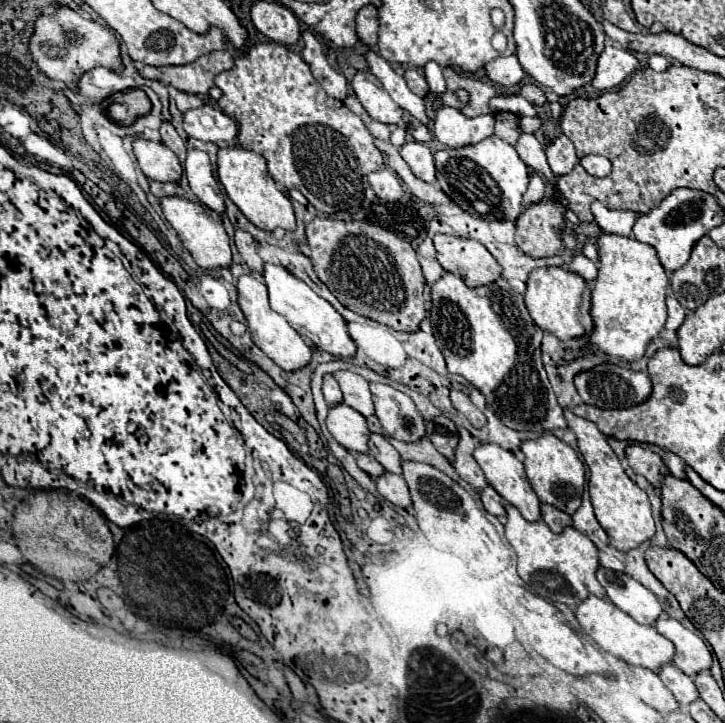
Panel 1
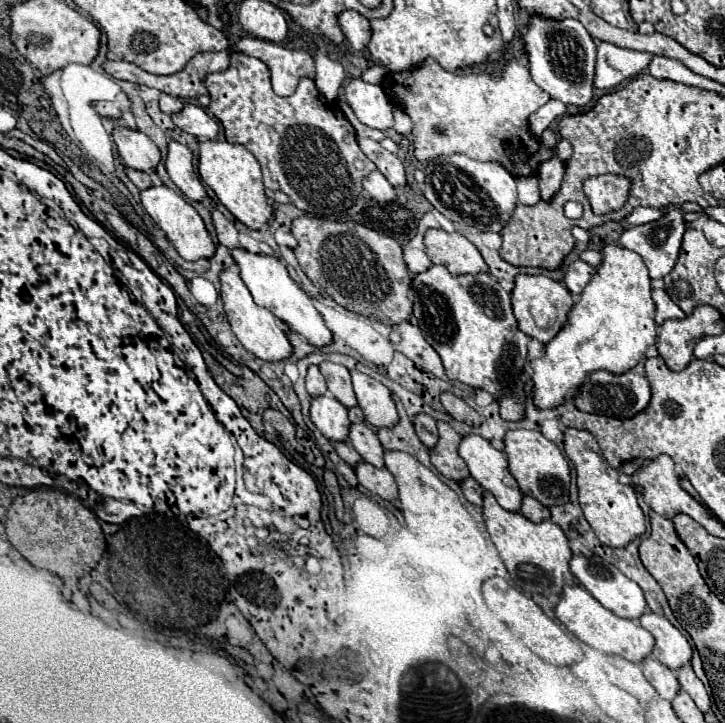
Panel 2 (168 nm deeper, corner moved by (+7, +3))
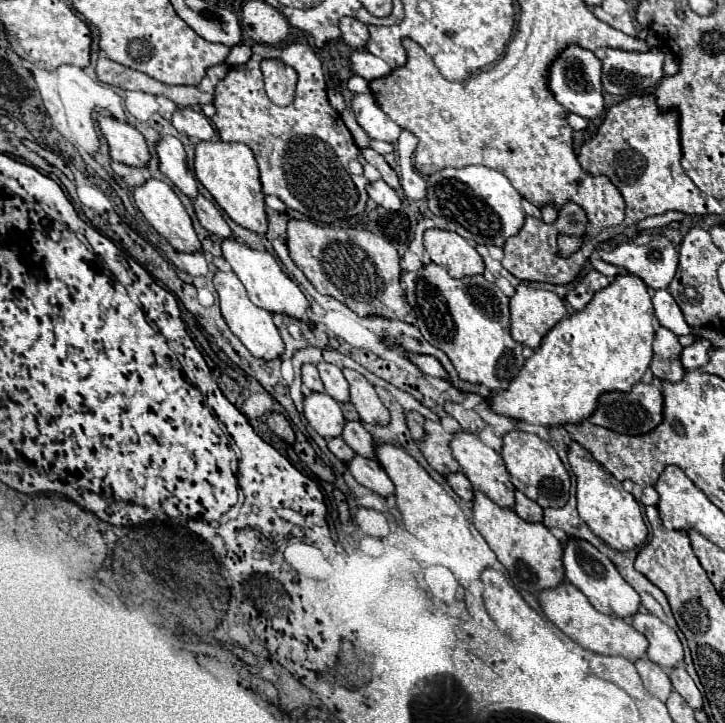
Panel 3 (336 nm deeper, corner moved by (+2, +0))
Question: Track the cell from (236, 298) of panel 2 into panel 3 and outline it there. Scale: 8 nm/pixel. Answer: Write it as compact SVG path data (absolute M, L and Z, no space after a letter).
M215 272L215 290L219 294L219 304L221 304L221 314L229 326L229 330L243 342L243 346L255 356L255 358L263 358L263 360L273 360L277 356L283 354L285 344L279 336L277 326L273 324L273 318L267 310L257 308L249 298L247 292L243 288L243 284L239 282L239 278L233 272Z

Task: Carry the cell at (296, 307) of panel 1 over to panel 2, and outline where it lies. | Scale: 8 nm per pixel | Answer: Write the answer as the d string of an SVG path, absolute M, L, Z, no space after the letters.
M232 249L230 251L234 261L240 267L240 277L246 283L246 287L250 289L254 303L258 303L260 307L266 307L268 311L272 311L278 319L282 319L294 333L302 335L310 345L314 347L326 347L330 345L332 339L332 331L324 325L324 317L320 317L320 313L316 311L316 307L312 305L312 299L290 279L286 267L282 265L280 259L276 257L268 257L268 255L254 255L246 249Z

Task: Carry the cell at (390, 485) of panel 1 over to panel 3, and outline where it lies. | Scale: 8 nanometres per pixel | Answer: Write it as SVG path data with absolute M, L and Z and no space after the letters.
M353 456L347 462L347 468L359 484L377 492L379 496L391 496L395 492L395 486L391 482L391 478L387 476L387 472L381 468L381 464L377 460L363 458L363 456Z

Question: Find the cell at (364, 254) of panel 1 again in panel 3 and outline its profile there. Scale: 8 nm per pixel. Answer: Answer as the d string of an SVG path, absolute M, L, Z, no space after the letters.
M291 218L287 222L285 244L289 248L291 260L317 288L317 292L343 302L357 316L379 314L393 320L405 320L405 316L411 312L399 284L399 254L385 238L369 230L327 228L309 220Z

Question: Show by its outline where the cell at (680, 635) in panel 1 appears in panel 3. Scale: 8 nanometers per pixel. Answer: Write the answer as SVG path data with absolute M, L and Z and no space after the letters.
M637 612L631 620L633 628L641 632L649 640L647 656L651 662L659 664L661 668L669 670L677 662L683 660L683 646L675 634L673 628L669 628L665 622L655 618L649 612Z

